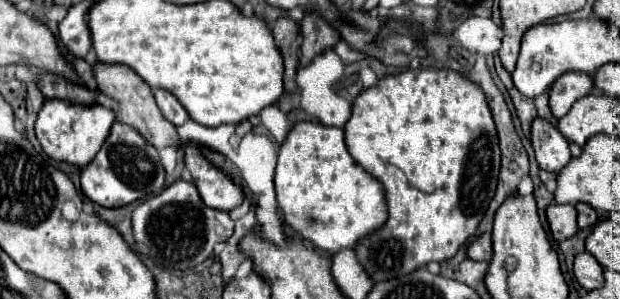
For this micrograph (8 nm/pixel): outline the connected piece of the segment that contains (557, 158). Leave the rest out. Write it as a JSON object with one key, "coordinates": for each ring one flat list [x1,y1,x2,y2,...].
{"coordinates":[[542,117,532,121,532,145,536,151,536,159,540,169,560,171,570,161,570,149,566,137,558,133,558,129]]}

